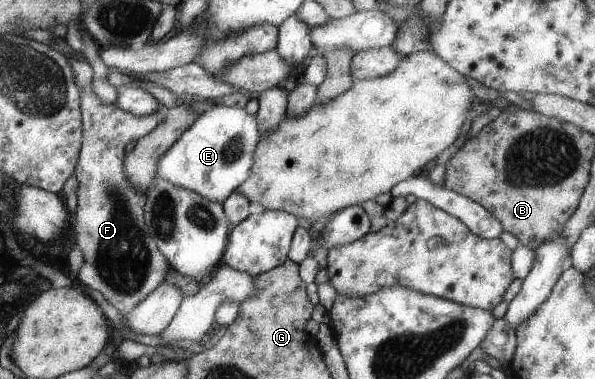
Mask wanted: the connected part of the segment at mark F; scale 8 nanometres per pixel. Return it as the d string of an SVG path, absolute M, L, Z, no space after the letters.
M73 57L69 61L73 63L78 89L81 89L81 116L84 118L84 147L80 151L74 172L79 181L77 210L73 215L71 229L73 244L82 251L85 259L84 265L79 270L78 279L84 286L100 291L110 305L116 307L121 314L126 314L166 280L170 273L170 265L158 249L156 239L145 221L147 195L133 186L133 182L129 180L129 174L125 172L124 147L132 139L140 140L141 137L156 129L162 121L166 121L170 109L160 105L154 113L138 116L118 107L116 102L102 103L91 88L92 66L86 59Z

